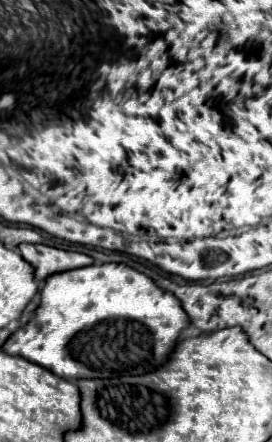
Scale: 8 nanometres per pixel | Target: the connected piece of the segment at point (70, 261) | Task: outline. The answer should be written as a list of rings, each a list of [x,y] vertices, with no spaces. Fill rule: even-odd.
[[[26,243],[26,245],[20,245],[18,249],[20,249],[20,255],[34,267],[37,284],[39,281],[46,281],[54,273],[62,273],[62,271],[70,271],[70,269],[78,269],[78,267],[86,267],[94,263],[90,255],[64,251],[64,249],[56,249],[48,245]]]

